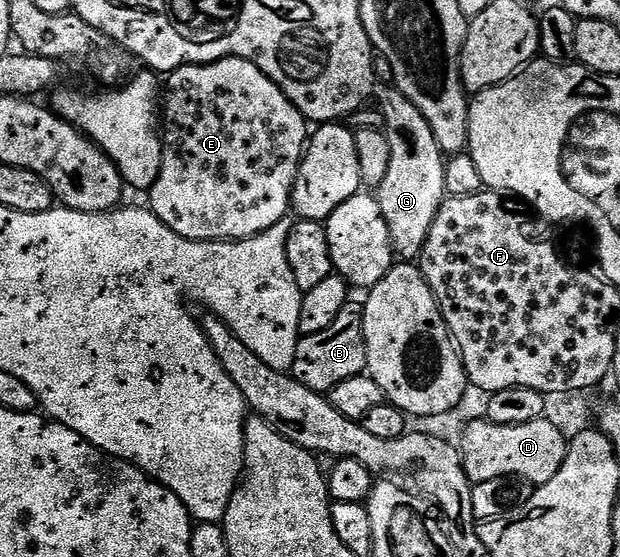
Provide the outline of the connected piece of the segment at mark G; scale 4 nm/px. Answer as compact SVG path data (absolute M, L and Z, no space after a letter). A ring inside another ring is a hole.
M380 80L380 90L372 93L375 105L383 111L387 122L391 160L387 174L376 188L374 197L382 208L382 216L388 225L392 249L401 259L416 260L420 257L420 249L426 244L426 236L430 232L430 224L434 224L434 216L446 197L444 193L445 155L438 148L438 140L434 140L434 132L430 124L426 124L426 116L414 108L414 104L396 89L395 85Z

